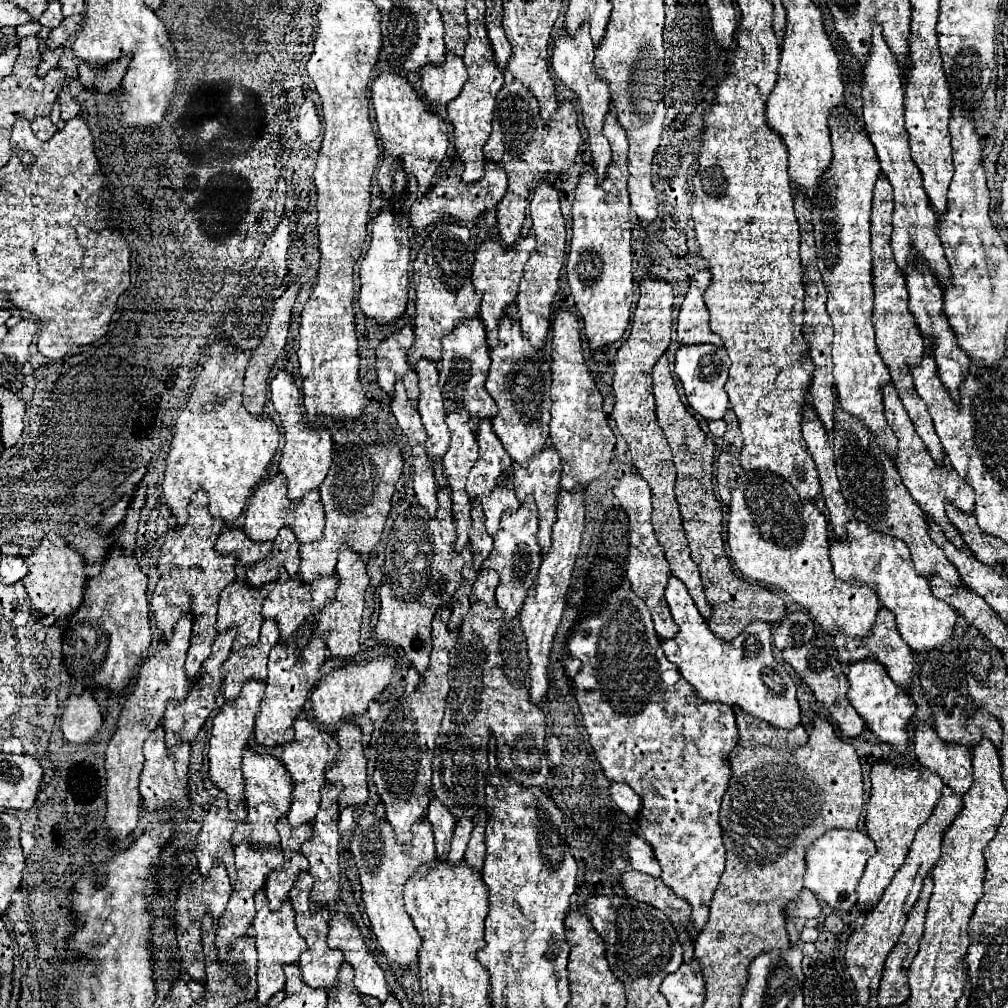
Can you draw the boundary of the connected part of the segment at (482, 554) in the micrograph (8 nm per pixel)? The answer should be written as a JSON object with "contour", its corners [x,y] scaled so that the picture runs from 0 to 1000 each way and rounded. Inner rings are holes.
{"contour":[[[468,498],[468,522],[466,522],[466,546],[470,552],[470,563],[478,560],[488,548],[488,534],[480,524],[480,508],[476,498]]]}

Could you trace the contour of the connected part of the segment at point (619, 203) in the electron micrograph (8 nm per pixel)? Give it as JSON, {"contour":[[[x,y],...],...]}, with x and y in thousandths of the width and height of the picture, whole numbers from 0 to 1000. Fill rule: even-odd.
{"contour":[[[603,113],[599,119],[599,135],[603,137],[607,157],[597,183],[591,181],[591,173],[585,167],[575,177],[571,196],[567,202],[567,238],[562,260],[563,282],[571,300],[571,306],[579,317],[579,329],[585,347],[591,349],[611,337],[615,337],[625,319],[627,308],[627,252],[625,252],[625,228],[627,210],[623,196],[623,137],[613,119]]]}

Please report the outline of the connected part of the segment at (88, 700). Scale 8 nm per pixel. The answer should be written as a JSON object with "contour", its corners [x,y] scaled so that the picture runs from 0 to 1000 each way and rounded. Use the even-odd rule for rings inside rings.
{"contour":[[[83,687],[79,692],[71,690],[65,694],[65,702],[62,708],[62,726],[69,738],[87,738],[91,732],[95,732],[99,720],[99,700],[89,687]]]}

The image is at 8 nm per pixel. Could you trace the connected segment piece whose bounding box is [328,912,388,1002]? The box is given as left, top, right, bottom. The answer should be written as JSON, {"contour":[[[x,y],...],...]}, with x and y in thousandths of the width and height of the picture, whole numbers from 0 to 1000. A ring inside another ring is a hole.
{"contour":[[[331,905],[327,911],[325,938],[339,942],[343,954],[351,960],[351,978],[359,988],[371,988],[383,994],[385,980],[381,964],[363,940],[353,917],[339,905]]]}

